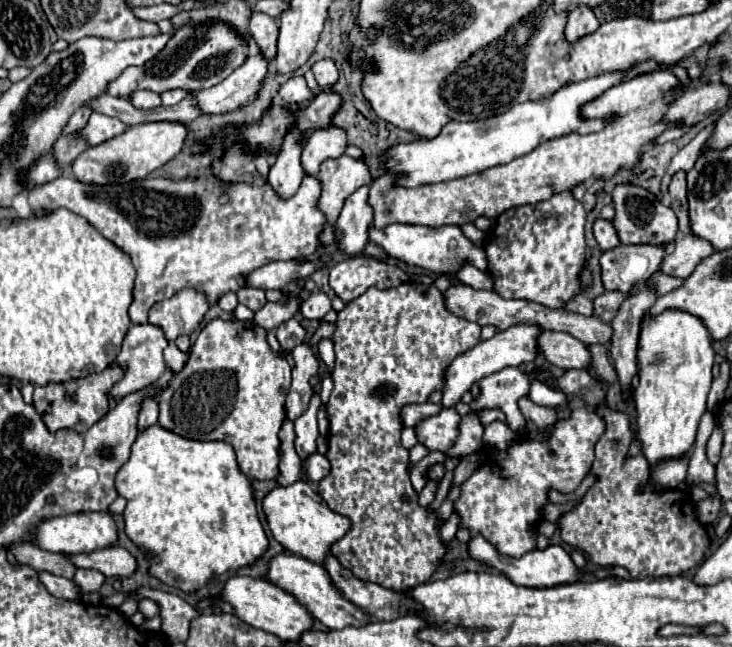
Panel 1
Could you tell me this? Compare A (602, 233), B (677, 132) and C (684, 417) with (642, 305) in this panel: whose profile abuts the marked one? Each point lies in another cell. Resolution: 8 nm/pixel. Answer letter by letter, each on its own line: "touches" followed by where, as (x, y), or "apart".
A: apart
B: apart
C: touches (637, 343)

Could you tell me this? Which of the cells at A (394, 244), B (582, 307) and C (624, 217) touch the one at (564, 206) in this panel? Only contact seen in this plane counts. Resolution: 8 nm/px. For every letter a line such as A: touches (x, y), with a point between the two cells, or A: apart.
A: touches (486, 258)
B: touches (571, 298)
C: apart

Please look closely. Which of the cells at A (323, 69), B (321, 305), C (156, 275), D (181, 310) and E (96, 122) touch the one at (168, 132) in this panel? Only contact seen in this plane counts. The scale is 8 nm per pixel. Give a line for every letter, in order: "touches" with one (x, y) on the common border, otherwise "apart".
A: apart
B: apart
C: touches (108, 183)
D: apart
E: touches (109, 139)

